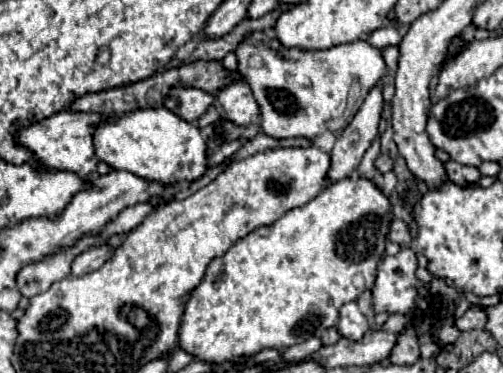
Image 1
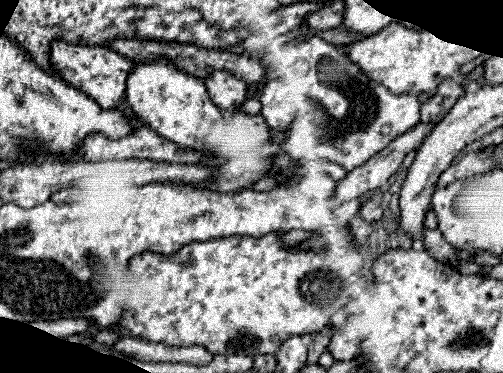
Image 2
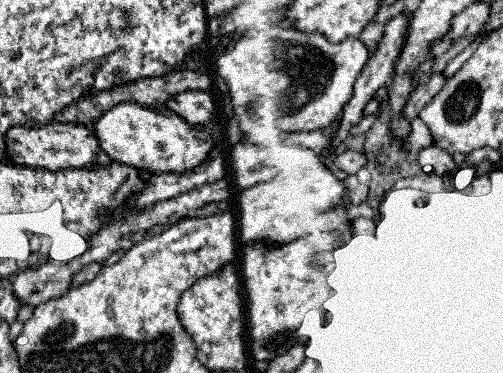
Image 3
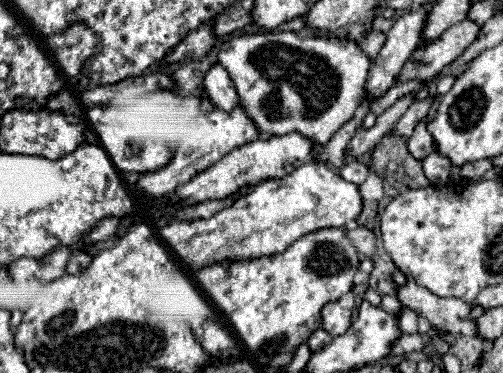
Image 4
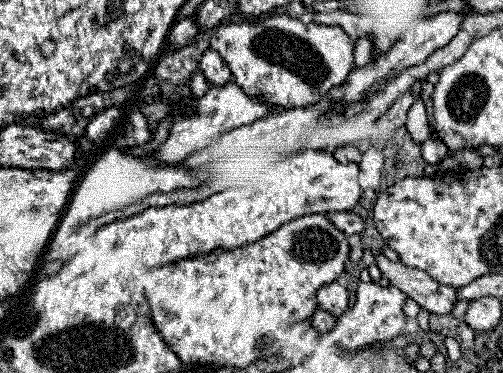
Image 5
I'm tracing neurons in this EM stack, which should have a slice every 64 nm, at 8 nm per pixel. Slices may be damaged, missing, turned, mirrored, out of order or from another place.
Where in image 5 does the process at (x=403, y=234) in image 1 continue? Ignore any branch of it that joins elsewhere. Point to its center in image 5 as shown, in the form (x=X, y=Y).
(x=349, y=222)

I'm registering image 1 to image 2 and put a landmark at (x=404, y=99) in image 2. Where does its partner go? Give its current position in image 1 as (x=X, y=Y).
(x=360, y=50)

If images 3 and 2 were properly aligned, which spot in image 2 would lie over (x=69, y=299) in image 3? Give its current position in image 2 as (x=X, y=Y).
(x=34, y=212)

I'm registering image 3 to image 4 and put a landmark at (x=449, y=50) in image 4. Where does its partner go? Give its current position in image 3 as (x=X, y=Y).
(x=448, y=40)

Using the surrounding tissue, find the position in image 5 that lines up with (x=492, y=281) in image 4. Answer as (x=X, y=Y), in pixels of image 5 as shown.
(x=491, y=268)

